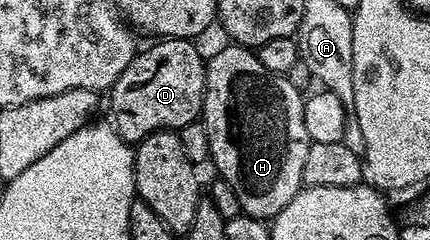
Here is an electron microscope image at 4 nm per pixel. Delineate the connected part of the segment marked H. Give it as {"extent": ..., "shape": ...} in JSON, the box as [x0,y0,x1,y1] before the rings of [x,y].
{"extent":[202,42,310,222],"shape":[[[235,42],[229,43],[227,46],[229,48],[220,48],[212,57],[210,55],[208,56],[204,69],[206,86],[204,87],[202,123],[206,130],[206,138],[210,138],[210,164],[211,167],[216,167],[215,175],[219,179],[230,182],[230,187],[234,189],[234,194],[238,194],[241,213],[246,216],[253,216],[255,220],[268,222],[271,221],[272,217],[277,216],[286,206],[290,206],[290,202],[298,195],[304,184],[304,167],[306,166],[306,154],[308,153],[310,143],[305,123],[303,122],[305,97],[302,95],[301,89],[290,86],[287,76],[279,76],[270,70],[266,70],[266,66],[262,66],[262,62],[258,62],[258,58],[253,49],[245,48]]]}

